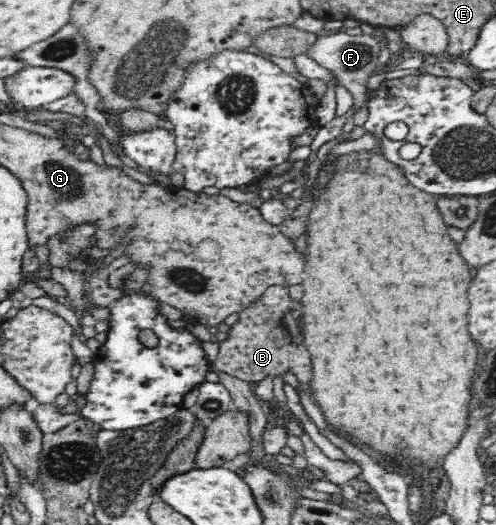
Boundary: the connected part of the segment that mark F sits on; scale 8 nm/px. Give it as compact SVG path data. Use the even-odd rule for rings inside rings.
M342 29L328 36L318 36L317 40L304 52L304 55L317 61L319 66L329 69L331 74L335 75L338 84L352 94L351 110L355 110L357 113L363 108L368 93L365 79L374 72L379 63L379 45L375 38L364 34L353 37Z

